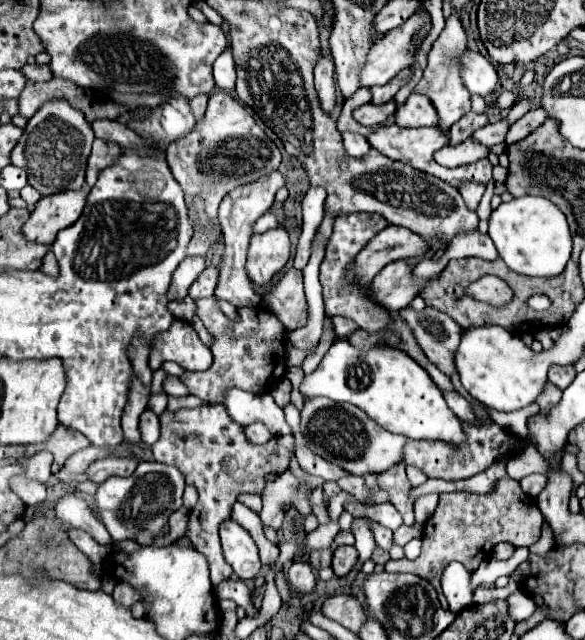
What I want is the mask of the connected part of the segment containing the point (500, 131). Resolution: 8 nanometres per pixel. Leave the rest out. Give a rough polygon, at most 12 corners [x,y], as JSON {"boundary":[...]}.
{"boundary":[[500,118],[478,132],[480,144],[504,144],[508,120]]}

